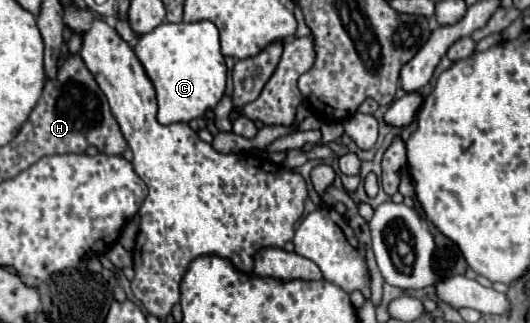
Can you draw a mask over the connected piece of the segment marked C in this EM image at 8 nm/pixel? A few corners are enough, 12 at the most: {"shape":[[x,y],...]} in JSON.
{"shape":[[165,22],[133,52],[159,124],[189,122],[225,94],[211,22]]}

